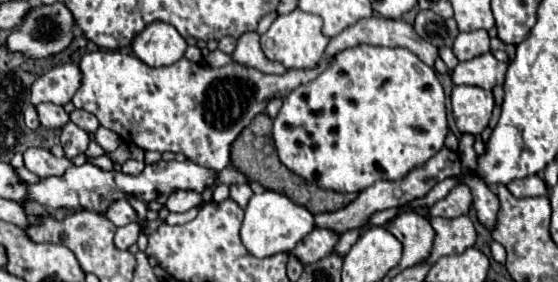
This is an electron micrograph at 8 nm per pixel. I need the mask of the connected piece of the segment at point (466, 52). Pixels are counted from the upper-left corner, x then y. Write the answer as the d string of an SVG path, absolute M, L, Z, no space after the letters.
M476 30L476 32L458 34L458 38L456 38L454 46L452 46L452 52L460 62L466 62L466 60L472 60L472 58L476 58L480 54L490 52L488 32L486 30Z

